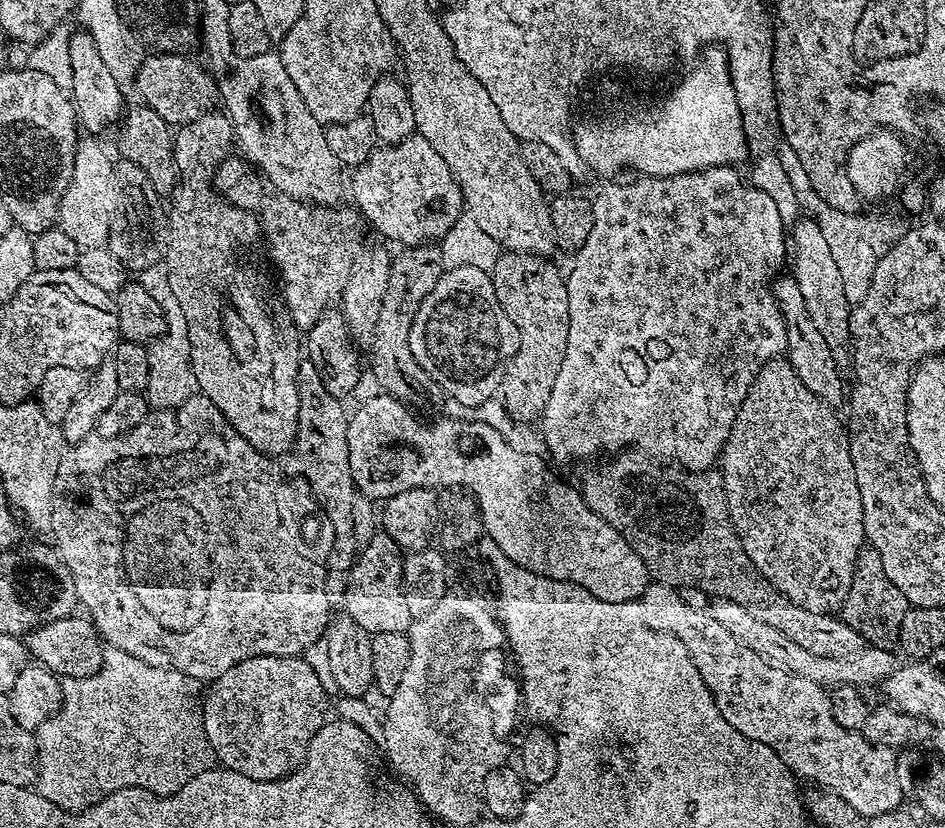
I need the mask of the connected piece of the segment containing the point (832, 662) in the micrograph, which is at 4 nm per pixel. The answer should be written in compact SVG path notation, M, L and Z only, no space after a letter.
M713 599L709 604L712 605L707 605L706 610L712 615L714 622L719 622L724 629L730 630L730 634L734 634L734 638L738 638L742 646L754 650L754 654L758 654L762 662L766 662L771 668L782 670L788 676L801 676L825 686L852 684L864 690L867 689L867 684L883 685L884 679L898 667L898 660L891 656L893 653L889 649L871 646L862 647L854 654L846 654L846 658L821 658L818 654L810 654L810 650L802 650L802 646L790 642L790 638L774 630L774 626L758 622L758 618L738 606L738 602Z

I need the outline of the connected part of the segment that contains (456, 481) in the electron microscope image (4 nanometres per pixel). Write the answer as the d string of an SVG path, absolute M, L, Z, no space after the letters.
M379 394L368 401L361 403L355 413L351 413L348 422L348 445L350 446L350 474L352 481L356 483L357 489L363 495L372 497L373 501L383 502L394 494L402 494L402 490L414 490L415 488L430 488L433 490L463 490L467 495L476 501L480 517L484 523L484 530L487 539L506 554L519 568L528 568L535 572L537 576L548 576L552 580L564 580L568 584L577 584L580 588L585 588L590 594L602 598L606 602L626 602L627 600L640 600L644 595L644 589L650 583L650 577L642 558L634 554L632 547L626 542L626 538L614 526L610 526L605 520L584 501L580 495L579 487L567 484L564 480L559 480L550 469L544 465L544 460L540 456L535 456L532 452L523 452L520 448L515 448L513 441L509 437L494 430L494 427L484 424L480 418L474 420L432 420L427 424L424 420L419 420L409 405L402 400L398 400L387 394Z

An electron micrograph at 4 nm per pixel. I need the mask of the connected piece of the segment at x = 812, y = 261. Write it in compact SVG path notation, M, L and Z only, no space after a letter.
M811 218L797 219L791 225L790 275L798 282L798 290L802 290L802 299L806 301L806 310L810 310L810 318L814 318L814 326L818 326L818 334L826 338L826 346L830 346L837 362L847 361L852 343L848 321L850 305L842 290L842 278L838 275L834 254L830 254L830 245Z

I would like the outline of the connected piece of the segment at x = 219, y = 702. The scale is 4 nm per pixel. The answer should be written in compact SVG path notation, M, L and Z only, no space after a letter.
M255 656L230 666L219 680L211 681L203 697L204 725L215 759L225 768L255 780L279 780L300 767L310 742L329 719L328 692L320 676L300 656Z

